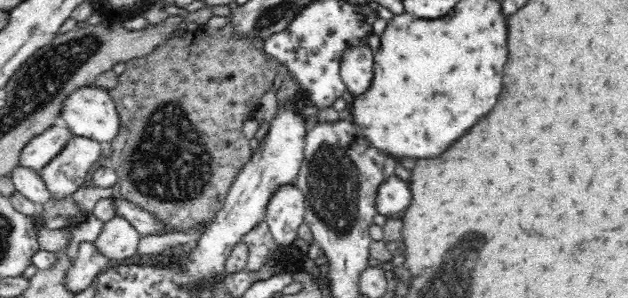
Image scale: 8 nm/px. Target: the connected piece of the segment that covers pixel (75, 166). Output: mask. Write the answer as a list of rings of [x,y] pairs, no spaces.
[[[71,136],[63,150],[38,170],[53,201],[65,201],[79,190],[91,166],[97,162],[101,149],[101,143],[96,140]]]

